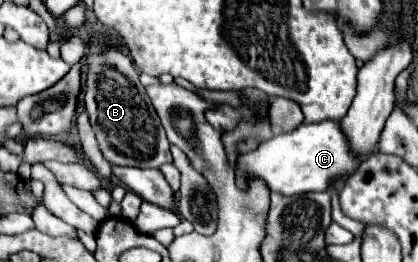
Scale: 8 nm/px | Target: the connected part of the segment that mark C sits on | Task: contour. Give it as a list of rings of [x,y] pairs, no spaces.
[[[326,120],[316,124],[300,124],[296,130],[288,134],[276,134],[268,142],[260,144],[254,152],[238,158],[238,186],[246,188],[246,178],[256,176],[262,178],[272,192],[282,192],[284,196],[306,194],[306,192],[324,192],[332,182],[354,174],[362,160],[378,154],[378,146],[370,150],[366,156],[358,156],[350,144],[346,134],[340,128],[340,120]]]

